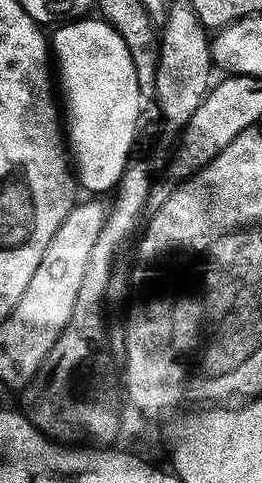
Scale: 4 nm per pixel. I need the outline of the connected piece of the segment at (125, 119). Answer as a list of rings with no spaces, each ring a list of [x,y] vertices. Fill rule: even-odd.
[[[83,16],[78,20],[67,20],[54,27],[55,35],[49,38],[53,58],[59,61],[57,78],[63,81],[65,106],[65,142],[69,147],[69,158],[80,187],[92,190],[99,196],[102,190],[114,191],[121,180],[121,172],[131,156],[131,145],[135,143],[135,125],[139,111],[139,93],[137,92],[137,72],[125,48],[125,40],[102,17]]]

